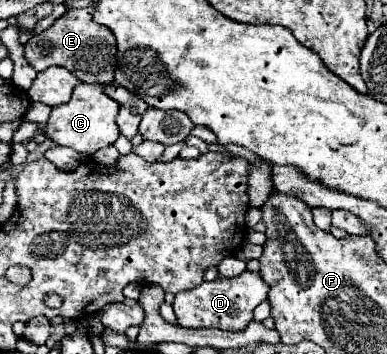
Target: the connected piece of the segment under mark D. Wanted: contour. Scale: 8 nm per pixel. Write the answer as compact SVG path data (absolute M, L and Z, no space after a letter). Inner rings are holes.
M242 272L236 278L216 278L212 282L202 282L194 290L178 292L174 298L174 314L178 326L184 328L220 328L220 330L244 330L252 318L254 308L264 302L268 296L268 284L260 278L258 272Z

